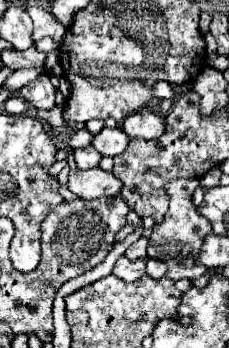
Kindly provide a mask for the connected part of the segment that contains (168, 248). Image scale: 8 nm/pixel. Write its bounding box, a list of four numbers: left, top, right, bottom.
[147,180,209,266]

